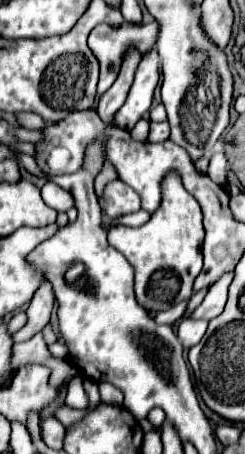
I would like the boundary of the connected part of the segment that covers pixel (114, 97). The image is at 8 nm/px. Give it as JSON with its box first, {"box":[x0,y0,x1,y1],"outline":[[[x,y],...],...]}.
{"box":[97,46,141,124],"outline":[[[133,46],[125,52],[125,58],[121,62],[121,70],[119,70],[119,76],[117,80],[113,82],[113,86],[101,94],[99,98],[99,108],[97,108],[97,114],[103,118],[105,124],[111,124],[111,118],[113,114],[119,110],[119,106],[125,102],[127,94],[129,94],[129,88],[133,84],[133,76],[135,76],[135,70],[137,70],[137,64],[141,60],[141,52]]]}

